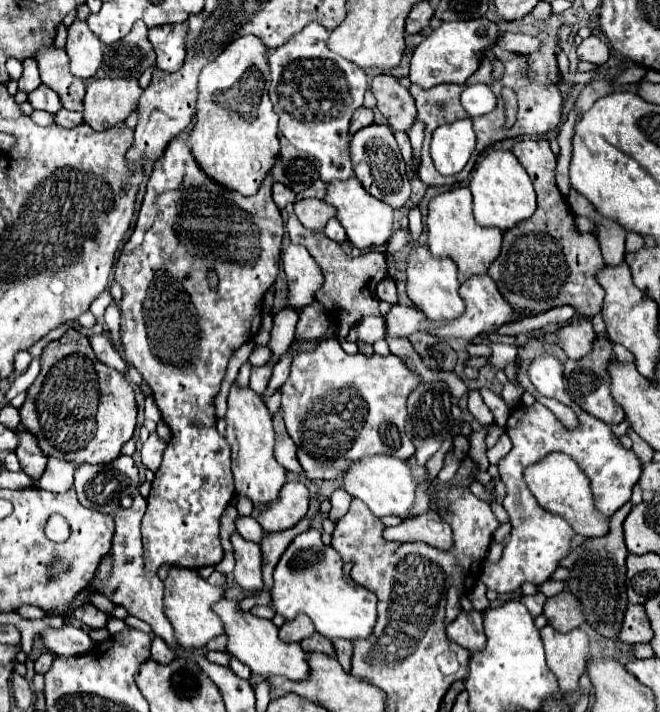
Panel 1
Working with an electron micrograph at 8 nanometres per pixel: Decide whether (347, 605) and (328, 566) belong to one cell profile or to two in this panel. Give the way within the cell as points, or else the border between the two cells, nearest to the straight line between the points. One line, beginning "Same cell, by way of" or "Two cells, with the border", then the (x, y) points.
Same cell, by way of (333, 586)

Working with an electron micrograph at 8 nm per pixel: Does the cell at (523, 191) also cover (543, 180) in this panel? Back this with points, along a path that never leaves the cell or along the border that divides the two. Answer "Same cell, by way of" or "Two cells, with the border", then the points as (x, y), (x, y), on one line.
Two cells, with the border (510, 229), (520, 221), (525, 221), (532, 217), (537, 209), (537, 195), (535, 194), (532, 180), (524, 167), (522, 167), (520, 161), (512, 153)

